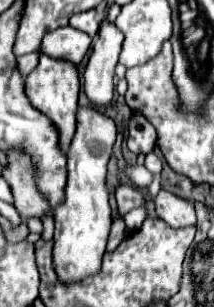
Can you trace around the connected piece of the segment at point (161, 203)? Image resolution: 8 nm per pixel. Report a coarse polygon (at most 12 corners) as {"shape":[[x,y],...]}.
{"shape":[[160,190],[156,212],[166,224],[196,224],[194,202]]}

